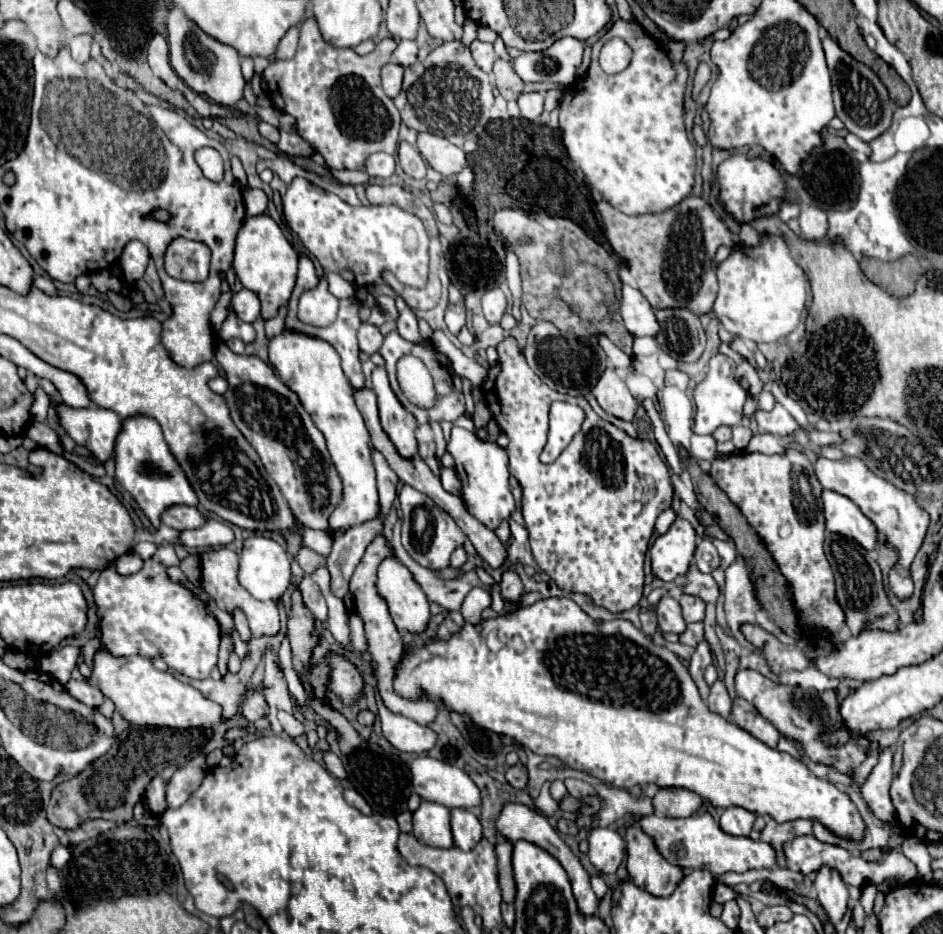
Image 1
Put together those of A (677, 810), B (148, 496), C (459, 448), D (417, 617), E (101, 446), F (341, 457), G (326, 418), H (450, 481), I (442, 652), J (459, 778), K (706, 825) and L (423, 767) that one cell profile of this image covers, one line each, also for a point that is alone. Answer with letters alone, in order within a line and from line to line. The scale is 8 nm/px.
A
B
C
D
E
F G
H
I
J L
K

